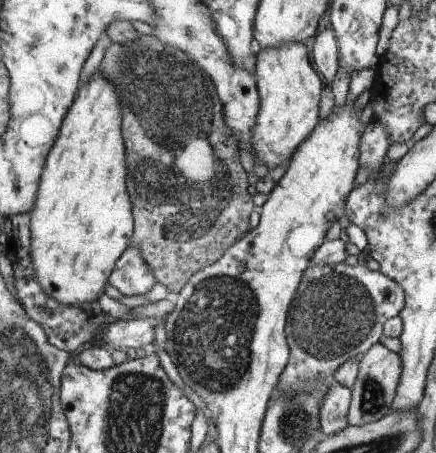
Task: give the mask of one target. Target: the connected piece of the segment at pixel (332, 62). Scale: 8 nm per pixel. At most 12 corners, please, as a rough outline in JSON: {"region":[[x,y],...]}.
{"region":[[332,29],[317,35],[312,59],[330,83],[338,67]]}

